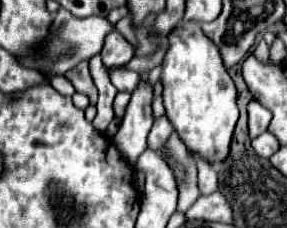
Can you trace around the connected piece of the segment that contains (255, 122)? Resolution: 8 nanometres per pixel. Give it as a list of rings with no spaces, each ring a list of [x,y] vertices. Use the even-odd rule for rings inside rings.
[[[251,100],[247,110],[249,110],[249,136],[257,138],[261,132],[267,130],[271,122],[271,112],[265,106],[261,106],[257,100]]]

